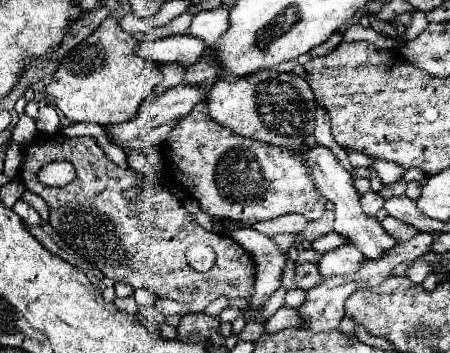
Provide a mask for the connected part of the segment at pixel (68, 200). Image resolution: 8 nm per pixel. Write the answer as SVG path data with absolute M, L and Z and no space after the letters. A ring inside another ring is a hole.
M37 134L29 144L23 148L23 164L21 164L21 182L25 184L27 190L39 194L47 206L49 206L49 224L57 230L61 240L71 246L73 250L81 252L85 260L95 264L105 276L113 278L115 282L131 284L133 288L149 288L161 298L171 298L175 302L183 302L189 306L189 312L199 314L203 312L209 302L213 302L219 296L229 296L229 298L251 298L253 294L253 282L255 282L255 262L253 256L241 248L237 242L233 242L229 236L215 234L203 230L197 220L185 210L183 202L177 200L171 192L160 185L145 183L145 176L139 170L133 170L131 166L117 166L115 162L107 160L103 150L97 146L95 138L91 136L81 136L81 138L65 138L59 142L57 138L49 138L45 134ZM53 160L69 160L75 166L77 178L63 186L63 188L49 188L39 184L37 180L37 170ZM133 186L143 186L143 198L139 206L129 206L121 198L121 194L127 188ZM193 244L205 244L213 248L217 254L217 260L209 272L197 272L187 264L187 250Z

